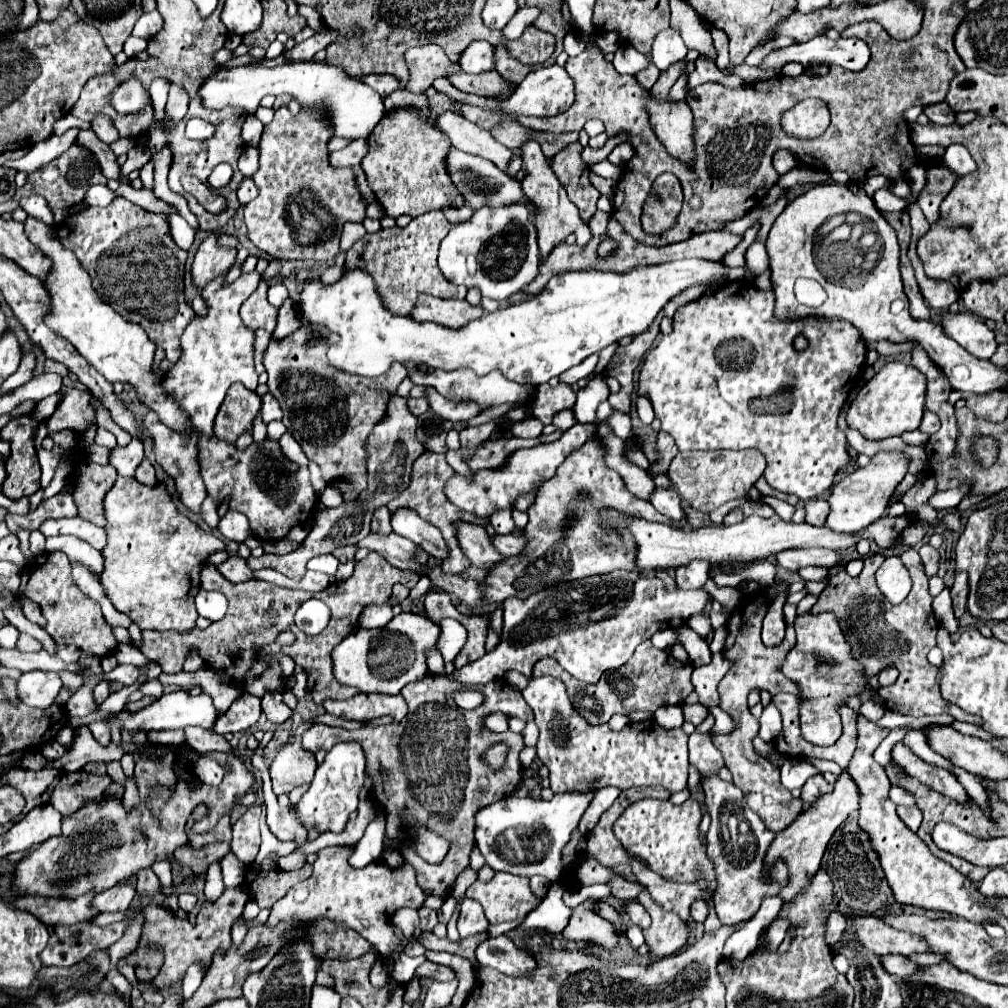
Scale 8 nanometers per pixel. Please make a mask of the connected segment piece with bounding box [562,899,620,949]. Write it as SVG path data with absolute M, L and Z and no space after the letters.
M588 899L582 905L574 907L570 921L562 931L562 937L566 941L586 941L602 949L616 949L620 943L620 933L614 929L610 921L594 913L596 903L598 901Z

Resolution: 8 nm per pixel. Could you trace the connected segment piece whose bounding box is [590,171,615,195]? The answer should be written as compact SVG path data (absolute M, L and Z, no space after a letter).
M590 172L591 183L600 191L601 195L610 195L614 192L615 181L612 179L606 179Z

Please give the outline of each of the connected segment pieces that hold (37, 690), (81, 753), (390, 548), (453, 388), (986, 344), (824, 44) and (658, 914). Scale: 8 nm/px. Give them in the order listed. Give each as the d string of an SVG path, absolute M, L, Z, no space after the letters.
M30 671L18 679L18 697L22 703L38 709L48 709L62 689L58 673Z
M82 727L76 741L74 741L74 747L70 749L68 755L60 757L60 759L54 759L50 763L52 769L62 769L64 773L70 773L70 771L80 771L88 761L114 761L114 759L120 759L126 751L128 753L134 753L134 751L142 751L142 749L148 749L148 747L136 747L136 745L128 745L128 743L122 743L120 747L118 745L108 745L108 747L102 747L96 743L96 739L92 737L90 729L88 727Z
M370 531L366 535L366 539L362 543L358 543L358 547L368 547L370 551L380 553L390 565L394 565L398 569L414 569L418 573L422 573L426 569L426 565L412 563L412 555L416 551L416 545L396 533L382 535L382 533Z
M406 363L406 369L408 369L408 377L414 381L414 383L422 383L422 385L430 385L434 387L442 397L450 399L450 401L466 401L466 403L476 403L480 407L480 411L484 409L490 409L490 407L496 407L496 405L504 405L504 403L526 403L528 397L534 395L534 385L518 385L506 377L502 377L502 373L498 371L492 371L488 373L486 377L478 377L474 375L470 369L456 369L456 371L442 371L442 369L436 369L434 373L420 373L416 371L416 367L412 363Z
M944 311L940 325L944 327L946 335L950 335L958 345L968 349L968 353L978 359L990 359L998 347L994 331L990 331L982 319L968 311L962 311L958 315Z
M822 35L806 43L772 49L758 67L760 69L782 69L786 63L798 61L804 67L834 63L848 71L862 71L868 59L870 59L870 49L864 41L856 37L850 37L850 39L840 37L838 41L832 41L826 35Z
M640 893L638 901L646 907L652 917L652 925L644 931L646 945L650 947L650 957L654 961L676 953L688 937L688 927L672 911L662 911L648 893Z

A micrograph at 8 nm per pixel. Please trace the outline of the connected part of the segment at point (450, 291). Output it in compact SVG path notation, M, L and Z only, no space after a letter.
M428 211L414 217L404 229L392 227L380 229L378 233L368 233L346 253L346 267L366 269L374 277L386 307L396 315L408 315L418 293L430 293L442 299L466 299L468 289L446 281L436 265L440 241L446 237L446 233L450 233L452 227L454 225L442 211Z

